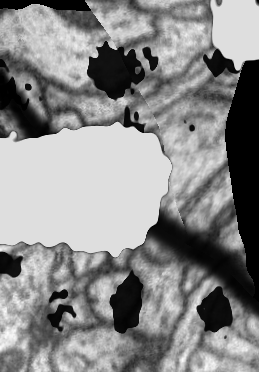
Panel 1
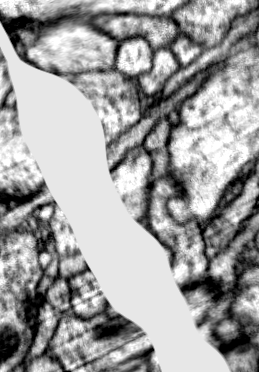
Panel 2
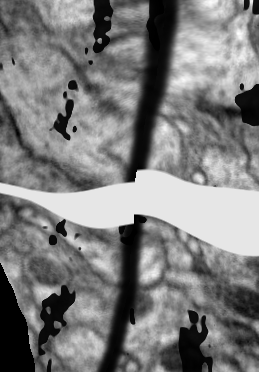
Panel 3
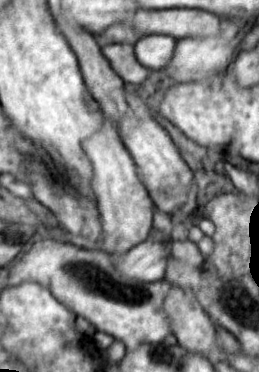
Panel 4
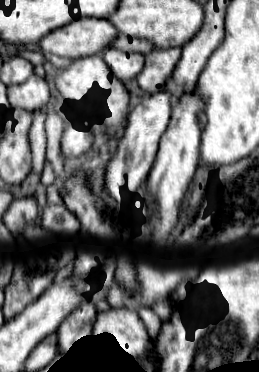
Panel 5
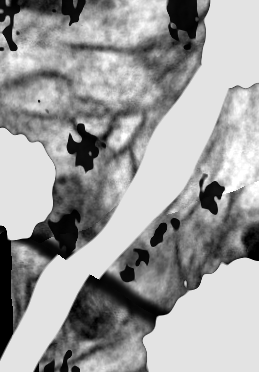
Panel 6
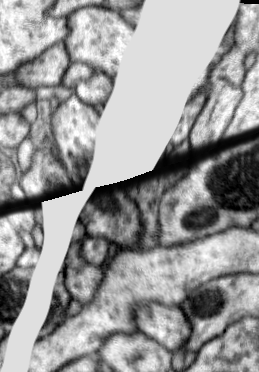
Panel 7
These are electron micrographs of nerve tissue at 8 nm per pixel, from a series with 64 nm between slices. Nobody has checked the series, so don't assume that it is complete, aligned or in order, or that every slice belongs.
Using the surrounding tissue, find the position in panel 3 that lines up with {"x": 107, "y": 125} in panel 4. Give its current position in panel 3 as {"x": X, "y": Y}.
{"x": 125, "y": 117}

